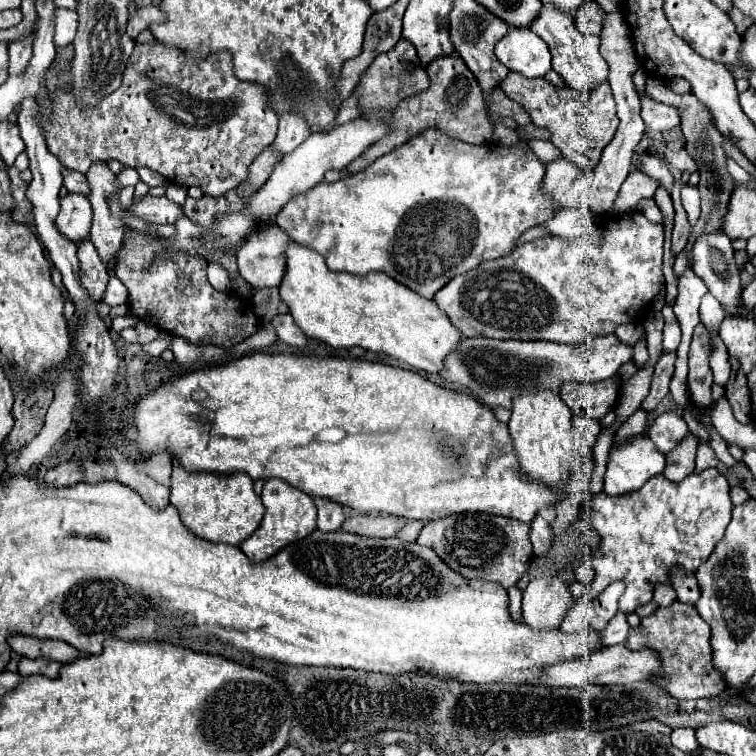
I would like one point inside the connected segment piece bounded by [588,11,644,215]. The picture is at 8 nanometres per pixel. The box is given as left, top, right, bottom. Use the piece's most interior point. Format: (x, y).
(617, 46)

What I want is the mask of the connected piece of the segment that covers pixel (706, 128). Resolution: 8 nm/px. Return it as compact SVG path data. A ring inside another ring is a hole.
M650 75L646 77L644 93L650 95L654 101L662 101L662 103L674 105L680 111L680 115L682 115L682 133L684 133L684 141L686 141L684 149L696 161L698 173L700 173L698 191L700 191L700 211L702 213L700 213L700 217L696 221L696 227L692 229L694 239L698 239L700 233L718 231L722 227L722 223L724 223L726 213L728 213L728 203L730 203L730 195L734 191L736 181L730 177L730 173L726 169L726 155L724 155L724 149L722 149L722 135L718 133L710 111L692 93L678 95L678 93L670 91L664 83L660 83L660 79L650 77Z

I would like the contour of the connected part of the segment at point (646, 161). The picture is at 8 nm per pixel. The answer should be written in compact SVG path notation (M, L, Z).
M642 151L642 157L638 159L636 169L642 171L644 175L648 175L648 177L658 179L666 189L672 189L672 185L674 185L674 179L672 179L668 167L666 167L664 161L662 161L660 157L656 157L652 151Z

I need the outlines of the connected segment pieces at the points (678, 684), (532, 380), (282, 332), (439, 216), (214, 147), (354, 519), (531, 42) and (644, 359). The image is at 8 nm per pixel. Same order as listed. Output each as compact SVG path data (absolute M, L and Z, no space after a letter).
M674 601L668 607L658 607L650 617L644 617L636 629L630 629L626 647L630 647L630 651L640 651L642 647L656 651L662 663L662 673L656 673L652 683L680 701L716 697L726 689L724 675L712 663L710 625L692 605Z
M616 335L596 337L588 343L578 343L578 345L550 343L550 341L496 341L486 337L472 337L472 339L462 339L454 355L446 357L446 369L442 369L440 375L450 383L460 383L462 387L468 387L490 409L494 407L512 409L512 399L526 393L526 387L528 391L548 389L552 393L558 393L560 385L566 381L582 381L582 383L604 381L612 377L618 371L618 367L630 359L632 359L632 347L620 343Z
M278 315L272 319L272 325L284 343L288 343L292 347L306 347L308 345L308 337L302 335L302 331L298 331L292 315Z
M430 127L430 129L422 131L420 135L414 135L410 141L396 147L394 151L378 157L364 171L360 171L356 175L350 175L350 177L344 177L336 183L318 183L318 187L314 187L314 191L308 191L306 195L298 195L298 199L292 199L276 215L276 223L280 227L284 227L296 243L302 243L302 245L318 251L326 259L330 271L348 271L352 275L366 275L370 271L382 271L382 273L390 275L392 279L396 279L398 283L402 283L402 285L410 287L412 291L420 293L422 297L432 299L434 293L438 289L442 289L452 277L478 267L482 261L498 259L498 257L510 253L512 245L516 243L516 239L526 229L530 229L538 223L544 223L558 213L554 203L550 203L550 199L546 199L546 195L542 191L542 179L544 179L544 163L534 155L534 151L524 141L520 141L520 145L516 145L516 147L470 145L470 143L464 143L464 141L458 141L458 139L450 139L446 133Z
M160 41L150 45L136 43L130 63L124 71L122 87L102 99L92 111L80 109L74 101L74 95L64 89L50 97L50 105L52 113L40 107L42 123L46 123L46 143L64 167L84 173L96 161L116 159L126 167L148 167L158 171L176 185L196 185L204 195L214 197L238 187L238 183L246 179L248 165L274 141L276 135L276 113L270 111L266 103L264 87L236 79L232 73L230 53L212 53L196 63L182 51Z
M352 515L344 521L340 531L348 531L362 537L386 539L386 537L394 537L396 531L402 527L402 523L404 519L392 515Z
M510 27L504 39L496 43L496 57L524 77L544 77L552 69L546 43L528 27Z
M644 336L634 346L633 361L637 365L638 369L641 369L647 364L648 360L649 360L649 355L646 347L646 337Z

